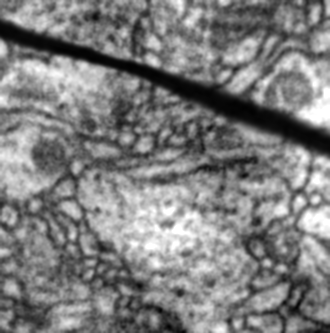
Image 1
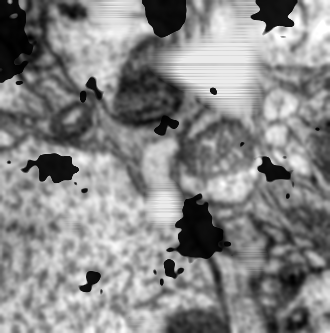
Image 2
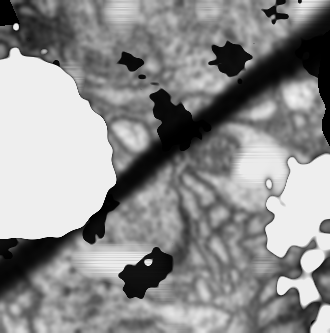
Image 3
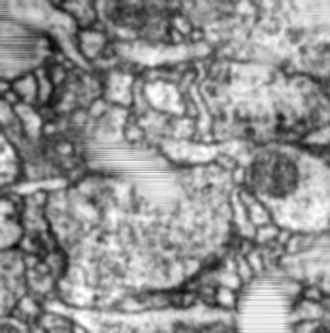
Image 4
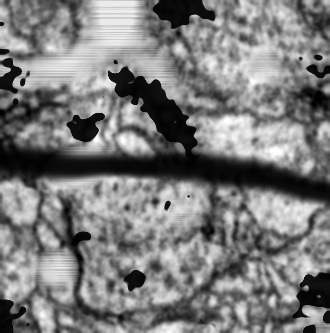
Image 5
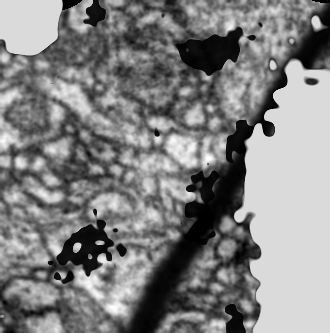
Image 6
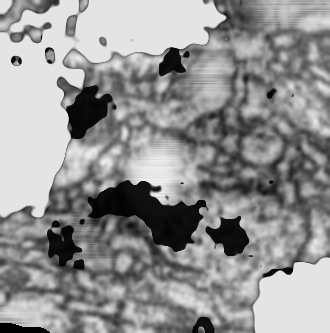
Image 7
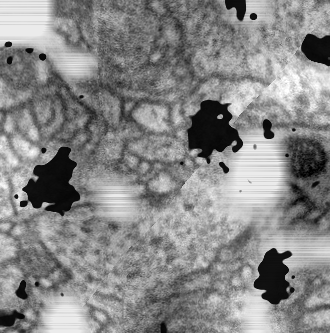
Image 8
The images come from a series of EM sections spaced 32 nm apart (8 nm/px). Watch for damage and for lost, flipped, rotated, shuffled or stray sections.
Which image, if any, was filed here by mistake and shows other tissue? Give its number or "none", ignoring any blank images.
2

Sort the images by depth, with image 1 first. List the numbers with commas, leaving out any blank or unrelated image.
1, 6, 8, 3, 4, 7, 5

